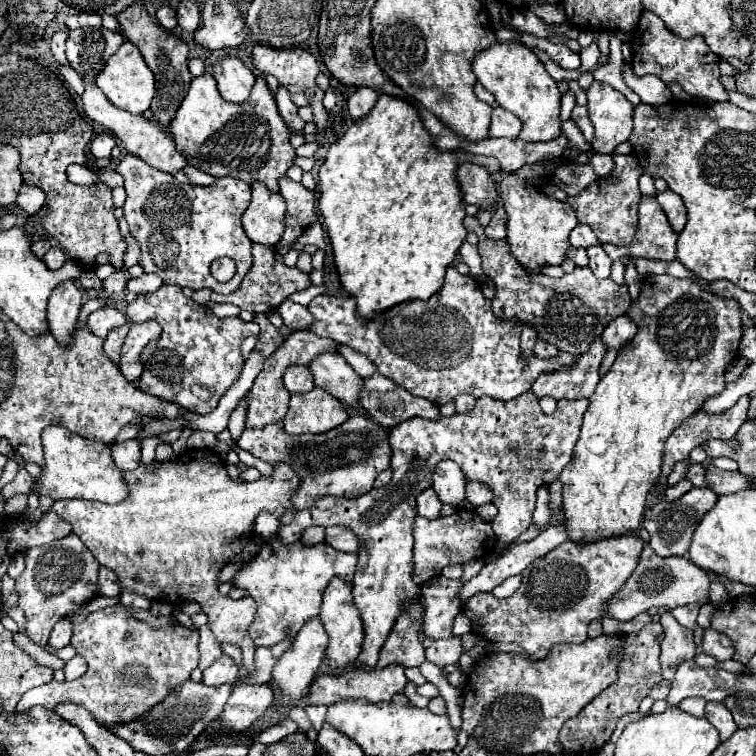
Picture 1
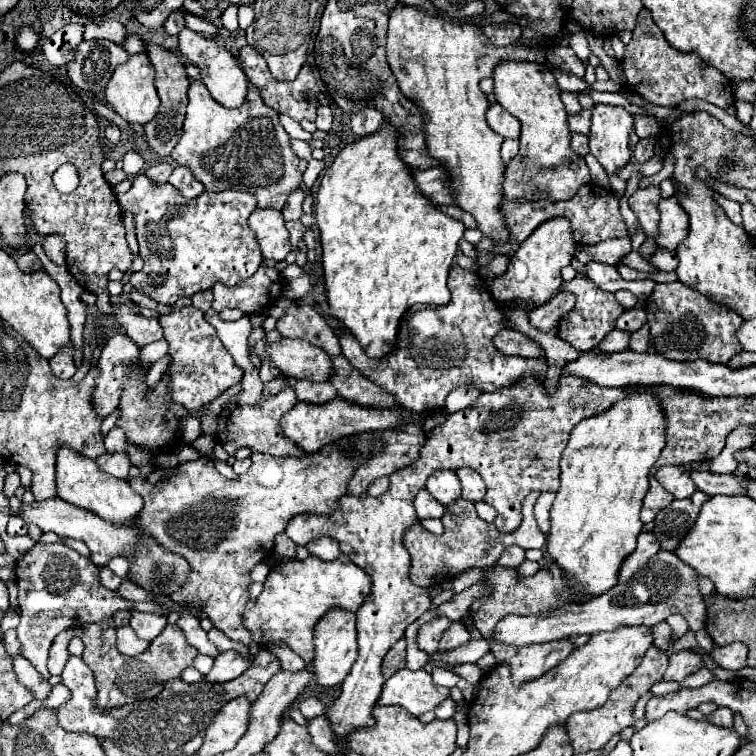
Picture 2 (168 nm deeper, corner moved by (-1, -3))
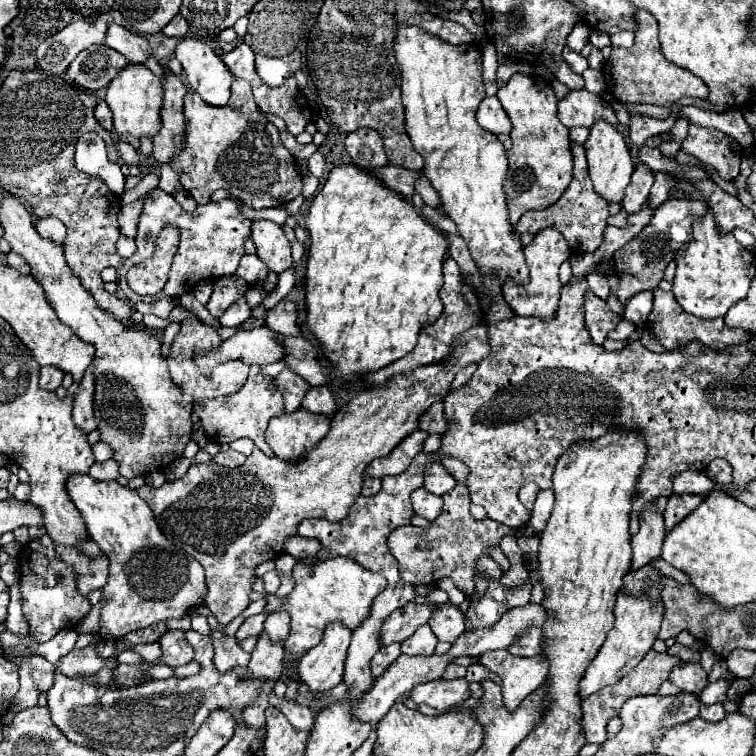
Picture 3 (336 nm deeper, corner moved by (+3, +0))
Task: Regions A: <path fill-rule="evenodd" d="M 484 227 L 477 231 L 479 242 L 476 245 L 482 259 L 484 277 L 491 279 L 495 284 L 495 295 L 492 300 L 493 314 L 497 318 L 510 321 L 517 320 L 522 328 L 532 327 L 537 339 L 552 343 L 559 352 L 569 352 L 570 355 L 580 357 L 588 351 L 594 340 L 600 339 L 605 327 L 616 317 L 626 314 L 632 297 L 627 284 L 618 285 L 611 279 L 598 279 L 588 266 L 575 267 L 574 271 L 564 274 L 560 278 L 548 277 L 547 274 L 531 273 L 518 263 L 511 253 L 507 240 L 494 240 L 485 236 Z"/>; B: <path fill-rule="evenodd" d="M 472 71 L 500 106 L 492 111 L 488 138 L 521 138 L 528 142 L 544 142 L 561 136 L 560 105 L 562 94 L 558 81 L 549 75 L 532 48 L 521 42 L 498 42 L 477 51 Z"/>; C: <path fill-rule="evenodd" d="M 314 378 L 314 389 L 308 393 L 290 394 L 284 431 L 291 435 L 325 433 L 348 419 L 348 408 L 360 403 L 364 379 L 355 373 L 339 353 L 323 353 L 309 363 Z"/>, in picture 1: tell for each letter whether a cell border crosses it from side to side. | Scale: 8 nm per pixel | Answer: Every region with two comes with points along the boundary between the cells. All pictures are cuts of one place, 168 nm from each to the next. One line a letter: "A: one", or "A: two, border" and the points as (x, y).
A: one
B: two, border (500, 106), (510, 111), (520, 122), (518, 137)
C: two, border (314, 386), (316, 385), (326, 390), (347, 408)

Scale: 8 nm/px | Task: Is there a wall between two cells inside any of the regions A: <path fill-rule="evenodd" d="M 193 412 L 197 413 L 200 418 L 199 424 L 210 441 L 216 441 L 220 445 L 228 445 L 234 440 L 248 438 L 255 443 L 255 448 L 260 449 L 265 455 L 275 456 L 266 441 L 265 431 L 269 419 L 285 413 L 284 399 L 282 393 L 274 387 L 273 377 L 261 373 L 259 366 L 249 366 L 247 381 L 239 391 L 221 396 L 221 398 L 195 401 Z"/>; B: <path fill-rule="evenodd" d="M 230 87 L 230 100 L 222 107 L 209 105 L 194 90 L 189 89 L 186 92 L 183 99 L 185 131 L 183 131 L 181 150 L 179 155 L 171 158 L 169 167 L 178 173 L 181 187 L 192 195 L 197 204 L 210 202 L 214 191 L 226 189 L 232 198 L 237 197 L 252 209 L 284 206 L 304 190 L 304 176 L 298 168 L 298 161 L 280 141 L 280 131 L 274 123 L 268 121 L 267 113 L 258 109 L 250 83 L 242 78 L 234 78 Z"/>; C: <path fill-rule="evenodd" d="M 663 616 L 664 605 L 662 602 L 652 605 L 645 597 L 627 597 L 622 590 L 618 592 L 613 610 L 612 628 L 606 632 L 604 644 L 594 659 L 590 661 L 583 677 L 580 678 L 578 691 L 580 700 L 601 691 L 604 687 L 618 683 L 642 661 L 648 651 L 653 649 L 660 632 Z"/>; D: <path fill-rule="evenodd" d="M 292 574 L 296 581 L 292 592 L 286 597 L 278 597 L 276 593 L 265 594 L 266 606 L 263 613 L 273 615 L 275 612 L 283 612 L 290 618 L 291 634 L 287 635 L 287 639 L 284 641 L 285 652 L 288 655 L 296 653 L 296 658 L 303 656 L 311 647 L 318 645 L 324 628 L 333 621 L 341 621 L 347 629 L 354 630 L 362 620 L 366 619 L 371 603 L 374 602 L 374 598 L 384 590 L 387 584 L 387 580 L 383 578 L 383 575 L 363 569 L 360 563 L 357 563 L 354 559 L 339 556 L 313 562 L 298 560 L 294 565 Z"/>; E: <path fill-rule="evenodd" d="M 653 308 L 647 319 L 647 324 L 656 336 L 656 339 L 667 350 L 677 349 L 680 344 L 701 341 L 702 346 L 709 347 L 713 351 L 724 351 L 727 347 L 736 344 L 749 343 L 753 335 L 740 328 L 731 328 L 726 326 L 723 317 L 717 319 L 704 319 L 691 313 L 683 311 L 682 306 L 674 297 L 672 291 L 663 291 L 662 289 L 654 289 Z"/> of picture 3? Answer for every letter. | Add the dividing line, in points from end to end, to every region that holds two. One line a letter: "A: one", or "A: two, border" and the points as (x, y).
A: one
B: one
C: one
D: one
E: one

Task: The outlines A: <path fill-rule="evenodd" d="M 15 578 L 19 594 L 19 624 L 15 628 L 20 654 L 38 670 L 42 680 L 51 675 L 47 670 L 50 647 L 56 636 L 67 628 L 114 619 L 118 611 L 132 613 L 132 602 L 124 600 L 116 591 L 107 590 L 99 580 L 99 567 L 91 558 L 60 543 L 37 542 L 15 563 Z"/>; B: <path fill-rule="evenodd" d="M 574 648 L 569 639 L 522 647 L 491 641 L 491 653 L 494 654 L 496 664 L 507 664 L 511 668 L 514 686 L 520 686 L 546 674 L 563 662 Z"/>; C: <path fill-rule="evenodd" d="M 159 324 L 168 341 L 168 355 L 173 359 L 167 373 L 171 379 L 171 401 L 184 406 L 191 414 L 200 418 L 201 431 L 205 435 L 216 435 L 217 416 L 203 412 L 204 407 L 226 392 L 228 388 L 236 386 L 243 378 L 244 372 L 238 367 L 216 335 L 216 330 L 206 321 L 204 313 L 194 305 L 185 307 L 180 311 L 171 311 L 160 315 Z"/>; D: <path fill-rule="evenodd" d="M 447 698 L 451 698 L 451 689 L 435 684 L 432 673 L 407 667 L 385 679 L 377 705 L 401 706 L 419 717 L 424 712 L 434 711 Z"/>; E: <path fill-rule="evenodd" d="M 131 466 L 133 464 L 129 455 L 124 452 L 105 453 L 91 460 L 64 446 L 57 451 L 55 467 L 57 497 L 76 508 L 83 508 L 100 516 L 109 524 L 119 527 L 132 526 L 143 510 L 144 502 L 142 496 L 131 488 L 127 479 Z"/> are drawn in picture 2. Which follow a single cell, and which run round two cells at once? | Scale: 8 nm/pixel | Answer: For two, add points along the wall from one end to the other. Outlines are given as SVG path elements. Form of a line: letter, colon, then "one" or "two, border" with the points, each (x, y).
A: one
B: one
C: one
D: one
E: two, border (96, 459), (95, 464), (99, 469), (119, 479), (127, 479)

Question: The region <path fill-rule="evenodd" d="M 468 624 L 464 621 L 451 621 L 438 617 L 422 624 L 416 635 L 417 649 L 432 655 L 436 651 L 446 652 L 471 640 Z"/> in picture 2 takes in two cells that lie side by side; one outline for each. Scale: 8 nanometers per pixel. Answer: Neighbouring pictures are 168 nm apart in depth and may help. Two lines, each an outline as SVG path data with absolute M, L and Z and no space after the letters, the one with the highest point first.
M438 617L422 624L416 635L417 649L425 654L432 655L438 651L443 632L450 626L451 620L446 617Z
M451 621L450 626L443 632L438 651L446 652L458 646L466 645L471 640L468 624L464 621Z

